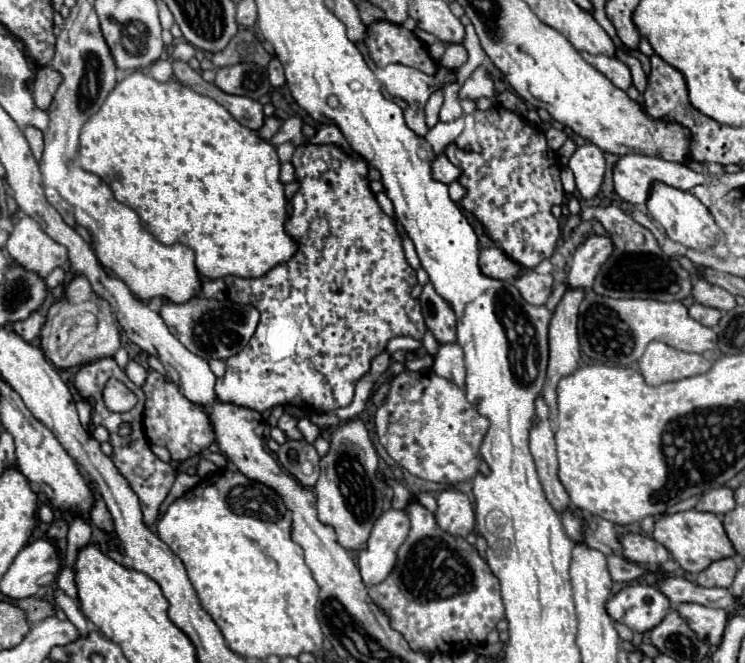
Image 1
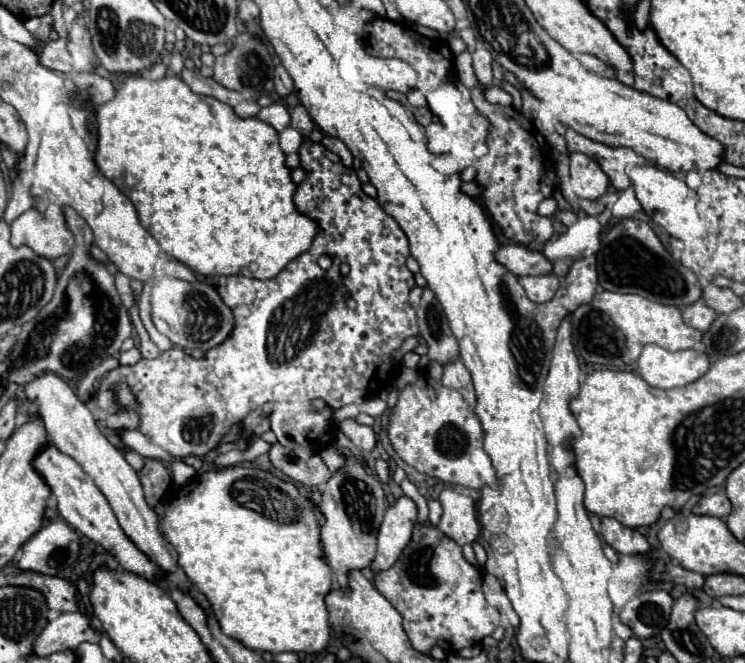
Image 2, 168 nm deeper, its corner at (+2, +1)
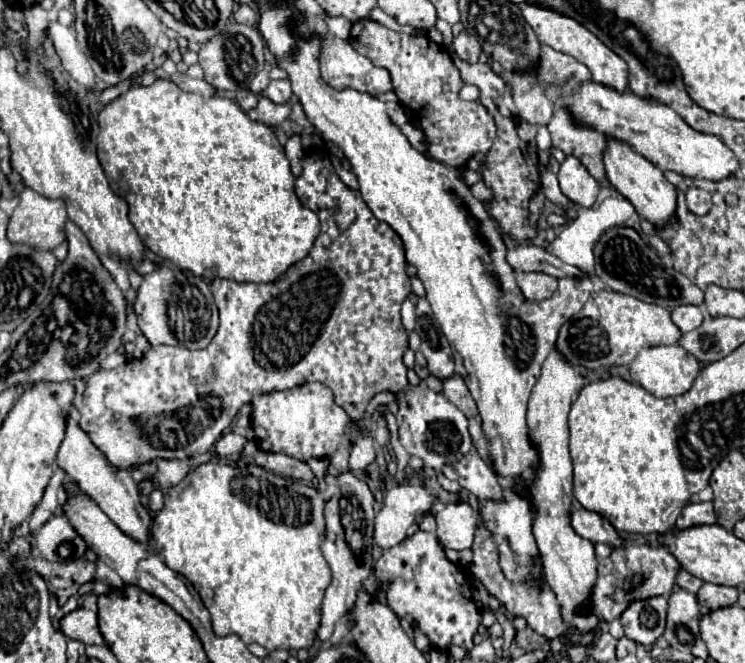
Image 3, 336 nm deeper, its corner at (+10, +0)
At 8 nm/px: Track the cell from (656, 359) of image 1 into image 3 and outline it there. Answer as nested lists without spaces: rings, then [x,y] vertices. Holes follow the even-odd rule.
[[[652,346],[652,348],[642,348],[634,362],[630,364],[630,376],[636,386],[642,386],[656,398],[674,398],[690,390],[694,378],[698,376],[700,364],[682,348],[682,346]]]

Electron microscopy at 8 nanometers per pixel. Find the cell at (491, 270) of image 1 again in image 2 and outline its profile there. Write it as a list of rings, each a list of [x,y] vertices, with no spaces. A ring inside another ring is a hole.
[[[504,245],[496,253],[496,261],[502,263],[510,273],[522,277],[522,275],[542,275],[552,273],[552,263],[540,253],[532,251],[524,245]]]

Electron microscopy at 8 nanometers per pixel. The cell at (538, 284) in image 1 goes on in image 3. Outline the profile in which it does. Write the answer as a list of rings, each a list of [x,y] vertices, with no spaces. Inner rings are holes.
[[[518,272],[516,284],[518,284],[518,290],[524,294],[524,298],[530,302],[540,302],[544,298],[550,298],[556,292],[556,280],[546,274]]]

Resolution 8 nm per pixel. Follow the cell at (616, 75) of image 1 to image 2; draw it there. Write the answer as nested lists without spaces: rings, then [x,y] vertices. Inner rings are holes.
[[[578,55],[578,59],[592,73],[602,75],[602,77],[614,77],[614,69],[610,65],[606,65],[606,63],[602,63],[598,57],[594,57],[594,55]]]

